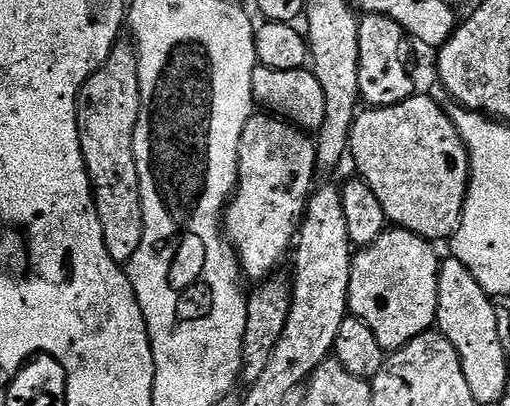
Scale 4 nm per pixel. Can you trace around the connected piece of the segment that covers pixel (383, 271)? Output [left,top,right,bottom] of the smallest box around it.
[348,229,440,353]

